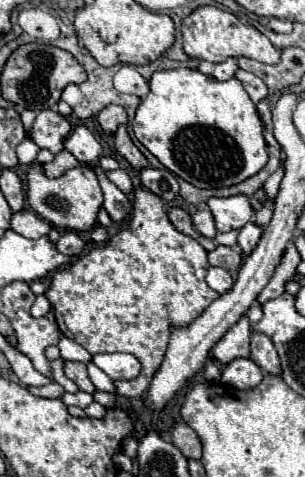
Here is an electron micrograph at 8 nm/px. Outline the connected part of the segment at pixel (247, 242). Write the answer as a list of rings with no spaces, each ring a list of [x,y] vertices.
[[[249,221],[249,223],[239,231],[239,247],[241,247],[241,251],[243,251],[243,253],[251,253],[253,247],[257,245],[261,233],[263,233],[263,229],[261,229],[257,223]]]

